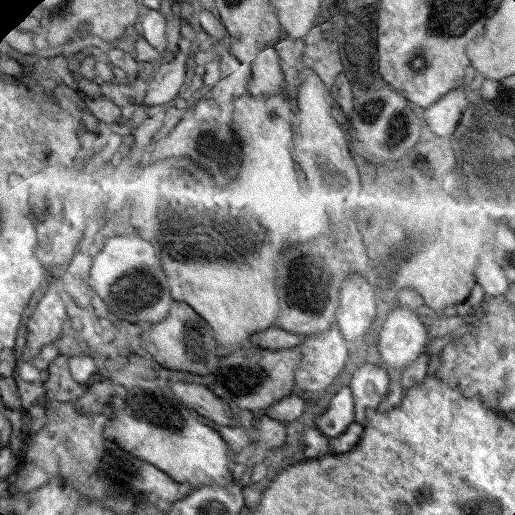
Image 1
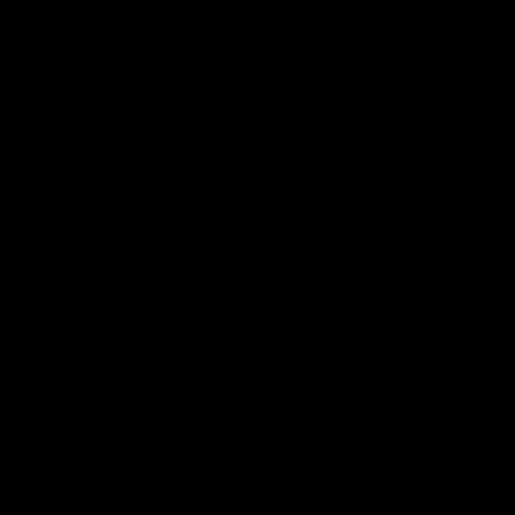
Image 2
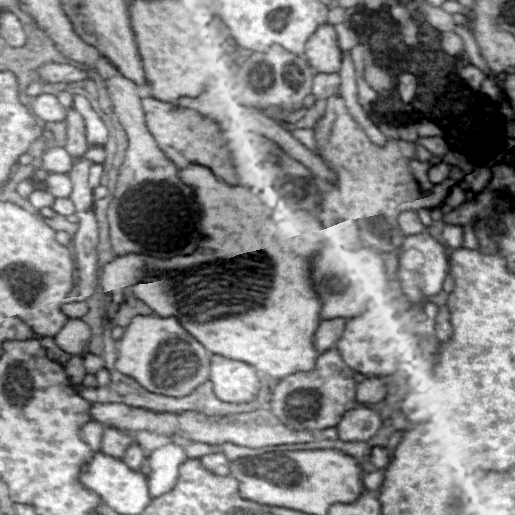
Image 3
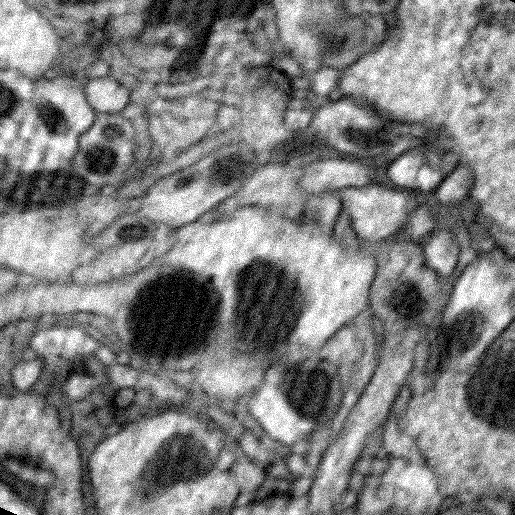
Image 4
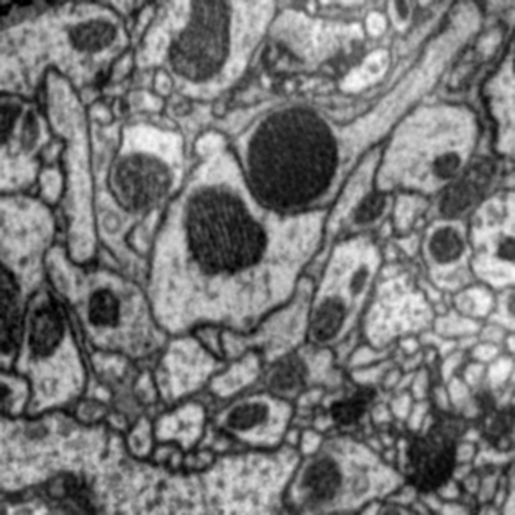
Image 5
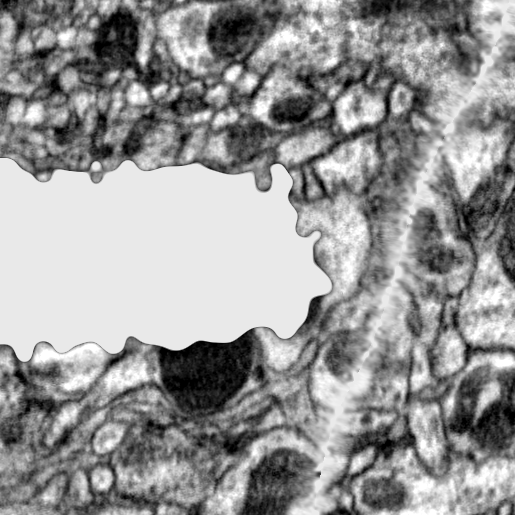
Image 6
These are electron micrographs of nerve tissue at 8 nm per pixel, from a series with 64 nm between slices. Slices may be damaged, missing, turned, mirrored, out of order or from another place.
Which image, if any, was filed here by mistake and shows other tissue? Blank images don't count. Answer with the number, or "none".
none

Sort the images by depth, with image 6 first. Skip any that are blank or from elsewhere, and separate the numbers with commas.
6, 5, 4, 3, 1

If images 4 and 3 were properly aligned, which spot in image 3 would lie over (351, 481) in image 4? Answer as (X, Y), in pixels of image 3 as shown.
(111, 435)

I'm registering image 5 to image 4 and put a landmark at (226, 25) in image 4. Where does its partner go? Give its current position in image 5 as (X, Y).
(421, 426)

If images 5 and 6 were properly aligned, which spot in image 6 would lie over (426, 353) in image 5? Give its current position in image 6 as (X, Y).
(103, 144)

